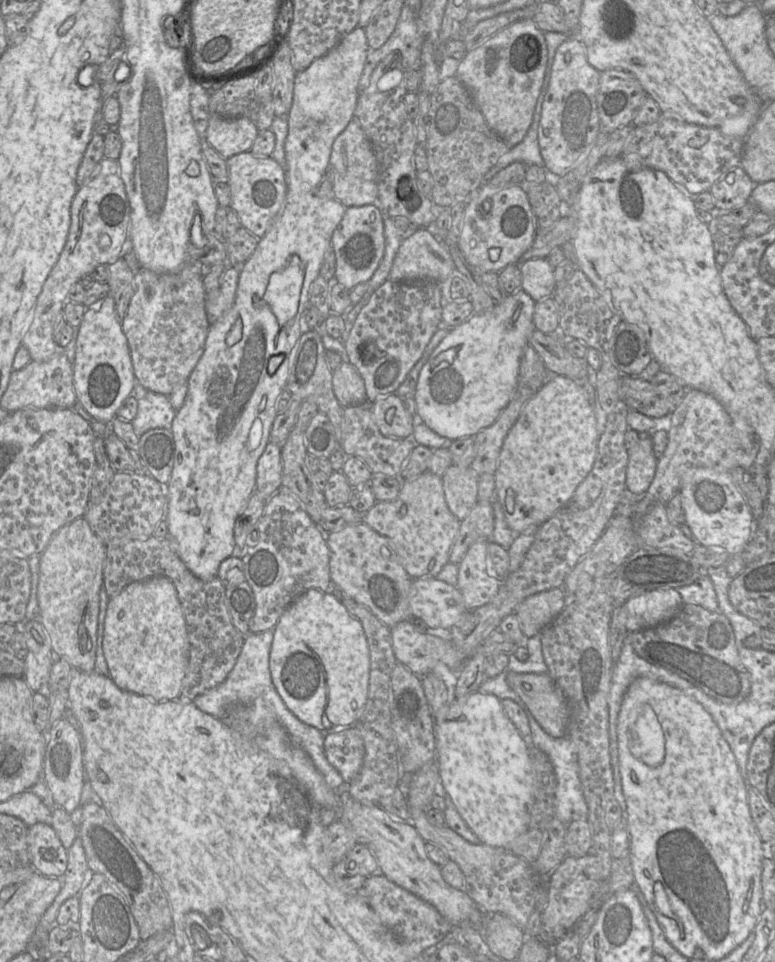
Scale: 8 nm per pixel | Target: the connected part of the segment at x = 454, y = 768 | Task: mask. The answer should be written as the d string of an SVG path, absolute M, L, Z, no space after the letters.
M478 691L472 692L460 698L454 698L450 701L447 714L443 720L436 720L436 760L440 774L440 781L445 791L450 795L458 813L477 835L482 844L491 847L507 848L508 845L521 833L523 833L529 824L530 807L534 801L534 777L532 774L531 763L528 756L529 741L523 738L511 720L507 717L502 701L495 695Z

